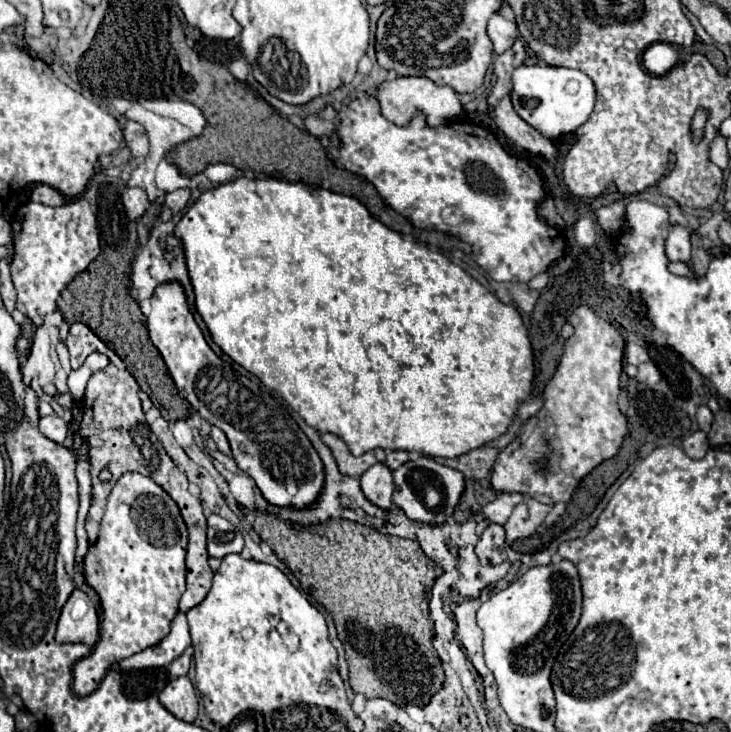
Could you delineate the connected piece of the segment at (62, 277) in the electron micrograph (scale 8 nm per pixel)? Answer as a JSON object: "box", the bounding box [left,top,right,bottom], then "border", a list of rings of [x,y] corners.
{"box":[11,198,101,326],"border":[[[73,198],[59,208],[27,202],[13,222],[13,246],[11,276],[17,288],[17,310],[35,326],[43,324],[45,314],[57,310],[61,290],[101,252],[97,220],[85,198]]]}

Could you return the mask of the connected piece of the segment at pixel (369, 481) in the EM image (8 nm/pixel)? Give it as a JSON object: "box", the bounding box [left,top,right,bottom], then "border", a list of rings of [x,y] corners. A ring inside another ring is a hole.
{"box":[359,464,395,510],"border":[[[385,464],[371,466],[367,472],[361,474],[359,482],[361,482],[361,490],[363,490],[365,498],[371,504],[375,504],[377,508],[383,508],[383,510],[391,510],[391,506],[393,506],[391,494],[395,490],[395,486],[393,486],[391,470]]]}

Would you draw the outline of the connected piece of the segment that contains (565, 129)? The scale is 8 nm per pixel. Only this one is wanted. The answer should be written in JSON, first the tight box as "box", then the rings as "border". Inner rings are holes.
{"box":[511,64,595,140],"border":[[[547,64],[519,66],[513,72],[513,92],[511,102],[515,112],[533,128],[537,128],[545,138],[555,140],[561,134],[575,132],[593,112],[595,106],[595,86],[589,76],[571,68],[557,68]]]}

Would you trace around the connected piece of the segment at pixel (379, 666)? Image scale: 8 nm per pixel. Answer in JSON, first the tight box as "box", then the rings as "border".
{"box":[245,512,443,706],"border":[[[245,512],[245,514],[253,514],[255,518],[251,518],[251,528],[261,536],[263,542],[267,542],[271,546],[271,550],[277,554],[277,558],[281,562],[287,564],[287,568],[297,576],[297,580],[301,582],[301,588],[311,588],[311,594],[315,596],[315,600],[319,604],[323,604],[331,616],[333,616],[333,622],[335,622],[335,628],[337,628],[337,636],[339,640],[343,642],[345,646],[345,656],[347,656],[347,664],[349,664],[349,684],[351,688],[357,692],[357,694],[363,694],[365,698],[389,698],[391,702],[399,704],[399,706],[405,706],[405,704],[419,704],[419,706],[425,706],[431,696],[441,688],[441,682],[443,682],[443,668],[441,668],[441,662],[439,662],[439,656],[431,644],[431,638],[433,638],[433,622],[429,620],[429,590],[433,588],[433,582],[435,578],[441,574],[441,570],[421,552],[419,544],[413,542],[413,540],[403,540],[403,538],[397,538],[397,536],[389,536],[389,534],[383,534],[383,532],[377,532],[375,528],[371,526],[363,526],[363,524],[357,524],[357,522],[349,522],[349,520],[327,520],[323,524],[315,524],[315,526],[299,526],[299,524],[293,524],[293,522],[283,522],[267,512]]]}

